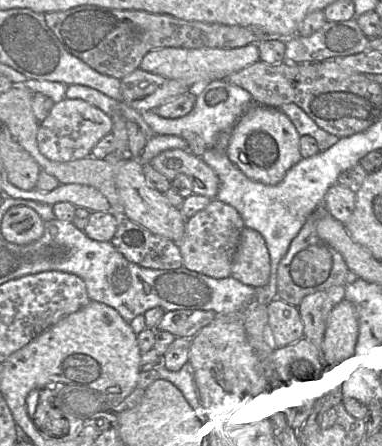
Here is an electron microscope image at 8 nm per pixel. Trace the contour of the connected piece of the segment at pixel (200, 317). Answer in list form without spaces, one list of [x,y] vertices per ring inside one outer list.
[[[211,310],[169,311],[165,312],[155,330],[169,332],[175,337],[192,339],[217,316],[218,315]]]

